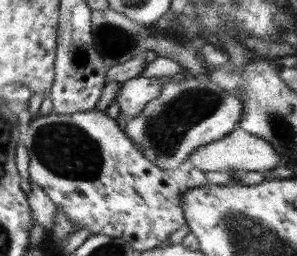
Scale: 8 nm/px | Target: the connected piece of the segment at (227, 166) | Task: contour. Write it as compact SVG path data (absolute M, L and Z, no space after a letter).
M238 126L228 133L226 137L218 141L212 141L206 146L201 146L190 155L189 160L194 164L194 168L199 168L204 173L230 170L243 174L249 170L256 170L263 174L267 170L278 168L281 165L281 156L270 143L244 131Z

